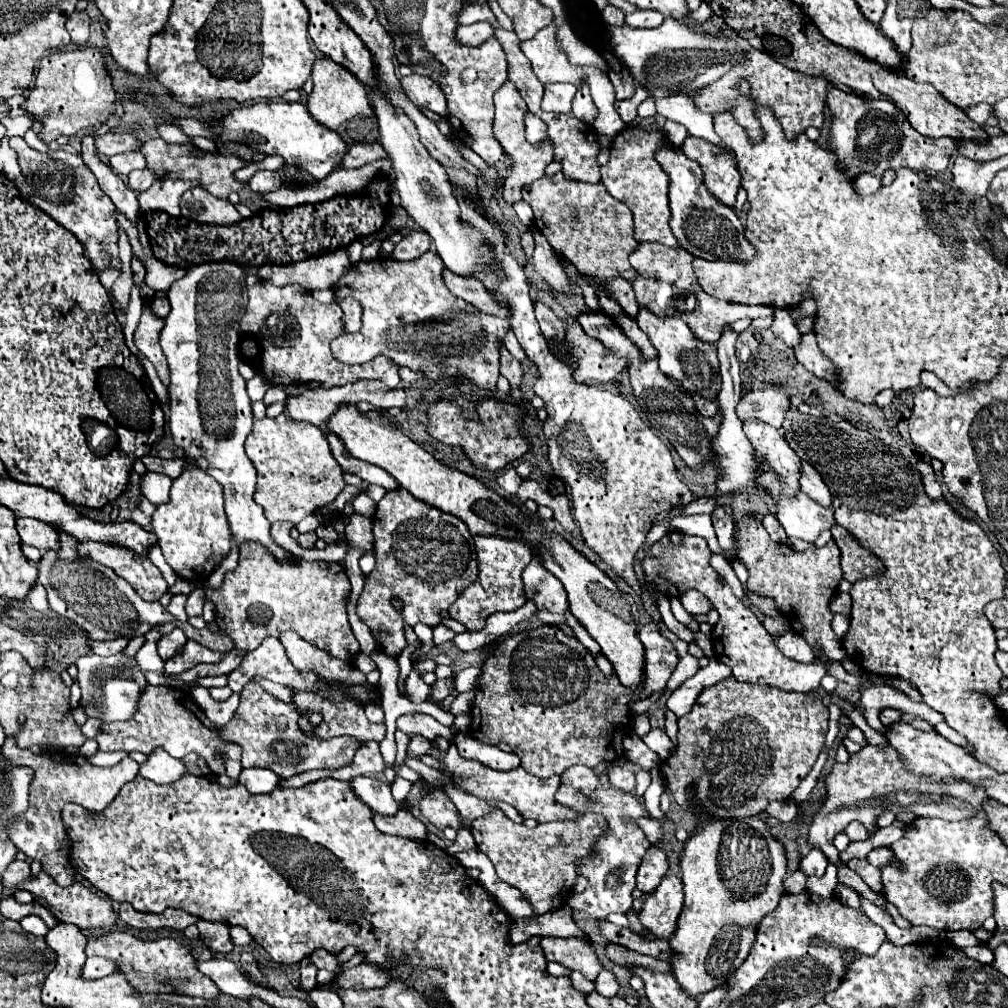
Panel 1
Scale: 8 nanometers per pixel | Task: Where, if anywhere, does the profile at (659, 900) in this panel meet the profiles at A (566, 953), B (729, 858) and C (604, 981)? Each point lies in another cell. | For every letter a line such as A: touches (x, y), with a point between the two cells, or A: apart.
A: apart
B: touches (681, 909)
C: apart

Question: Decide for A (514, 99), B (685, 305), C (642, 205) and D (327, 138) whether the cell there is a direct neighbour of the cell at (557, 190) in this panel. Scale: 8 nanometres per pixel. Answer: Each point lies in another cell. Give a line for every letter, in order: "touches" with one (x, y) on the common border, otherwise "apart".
A: touches (528, 182)
B: touches (630, 262)
C: touches (626, 205)
D: apart

